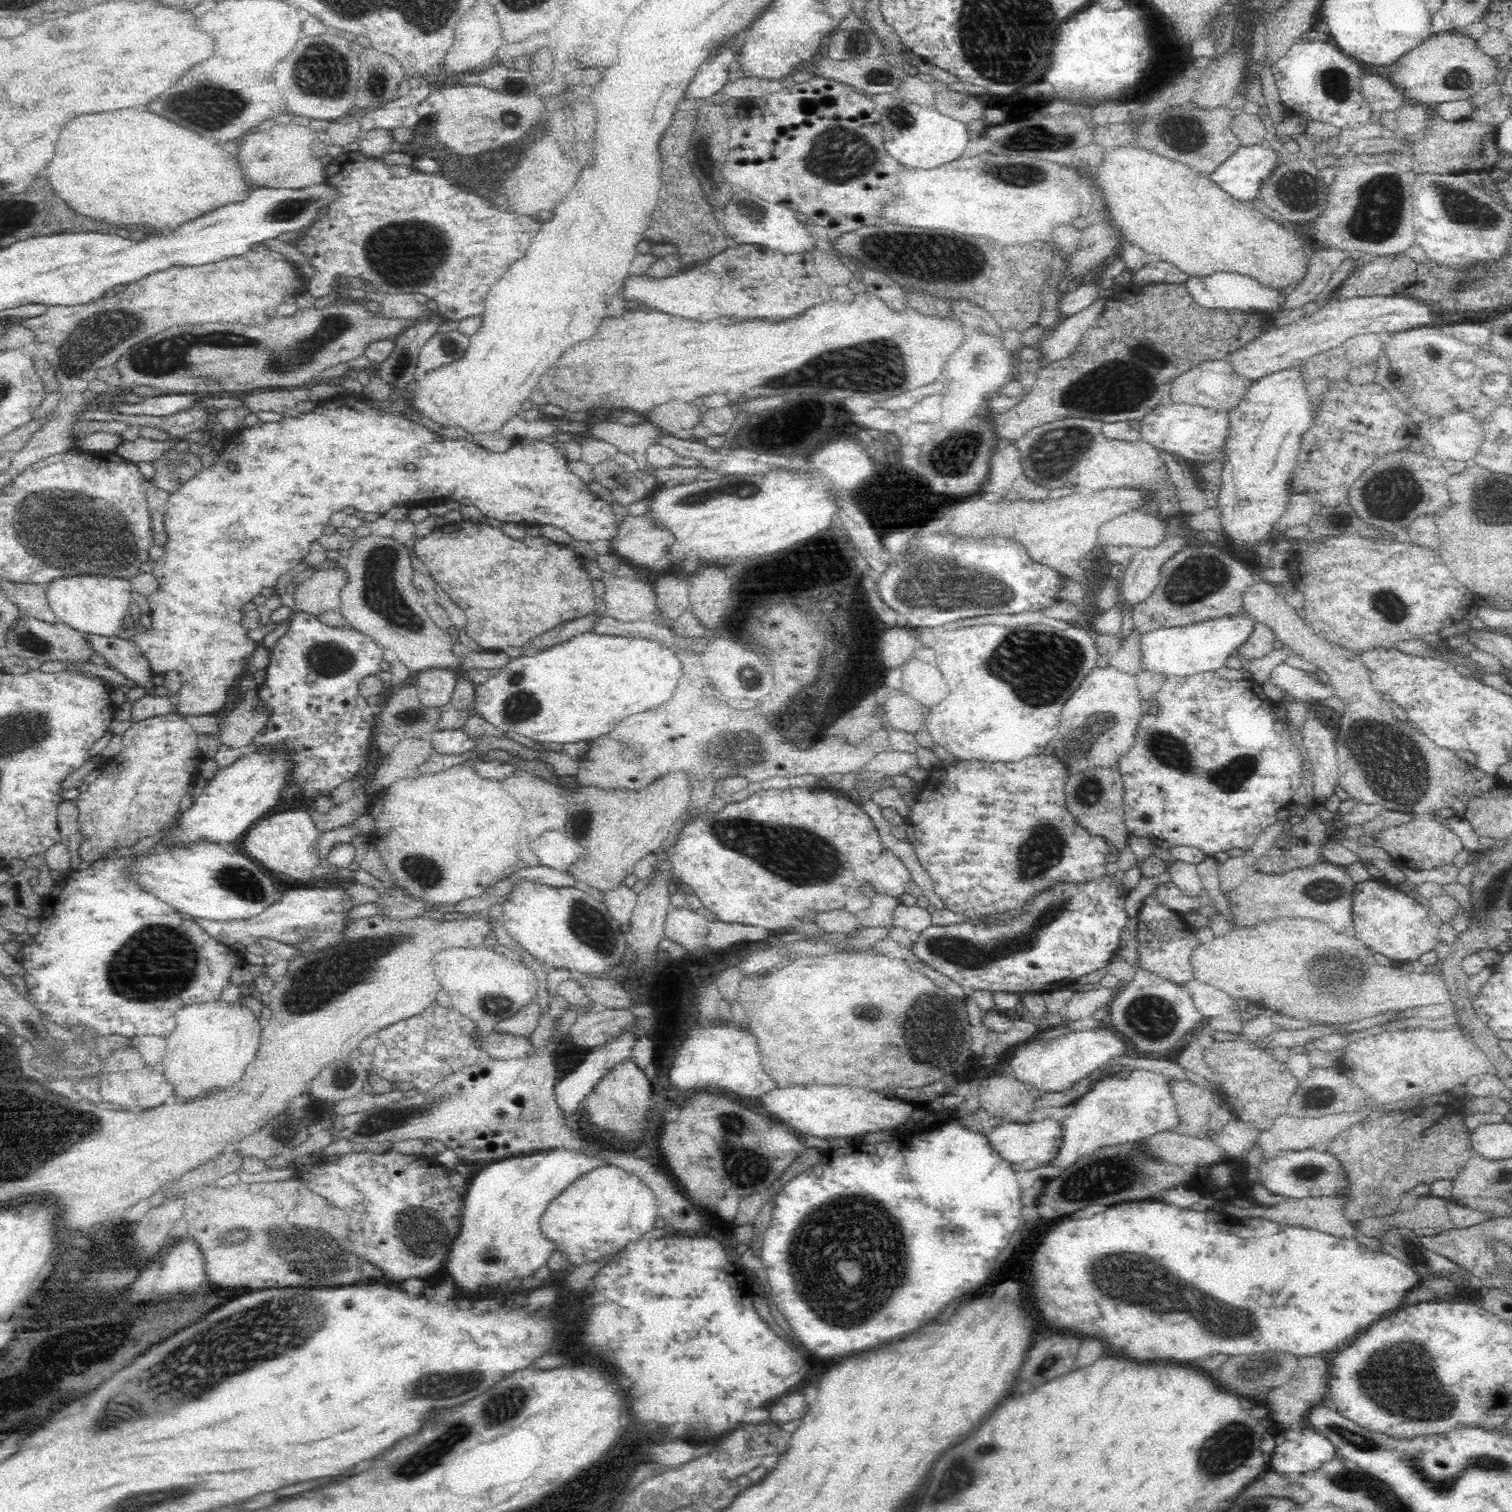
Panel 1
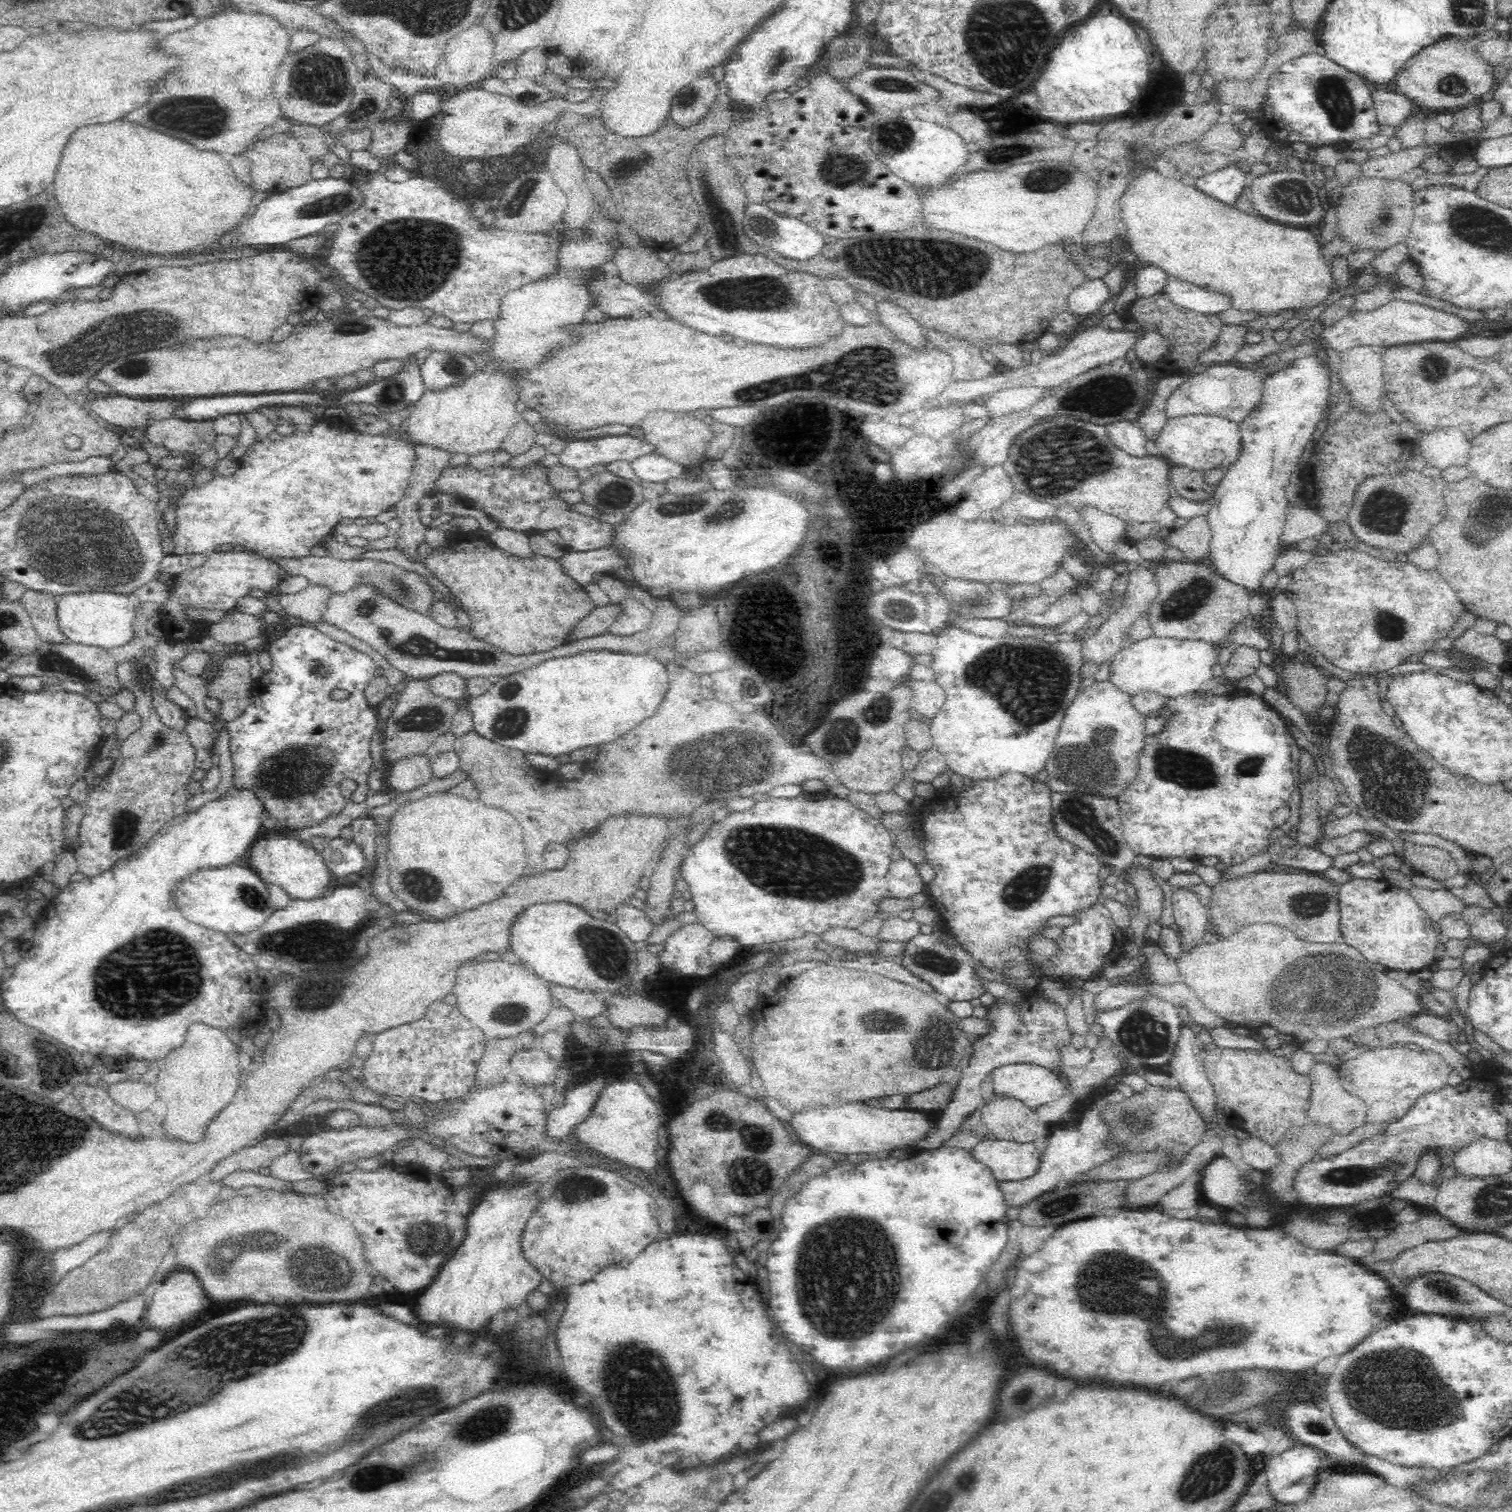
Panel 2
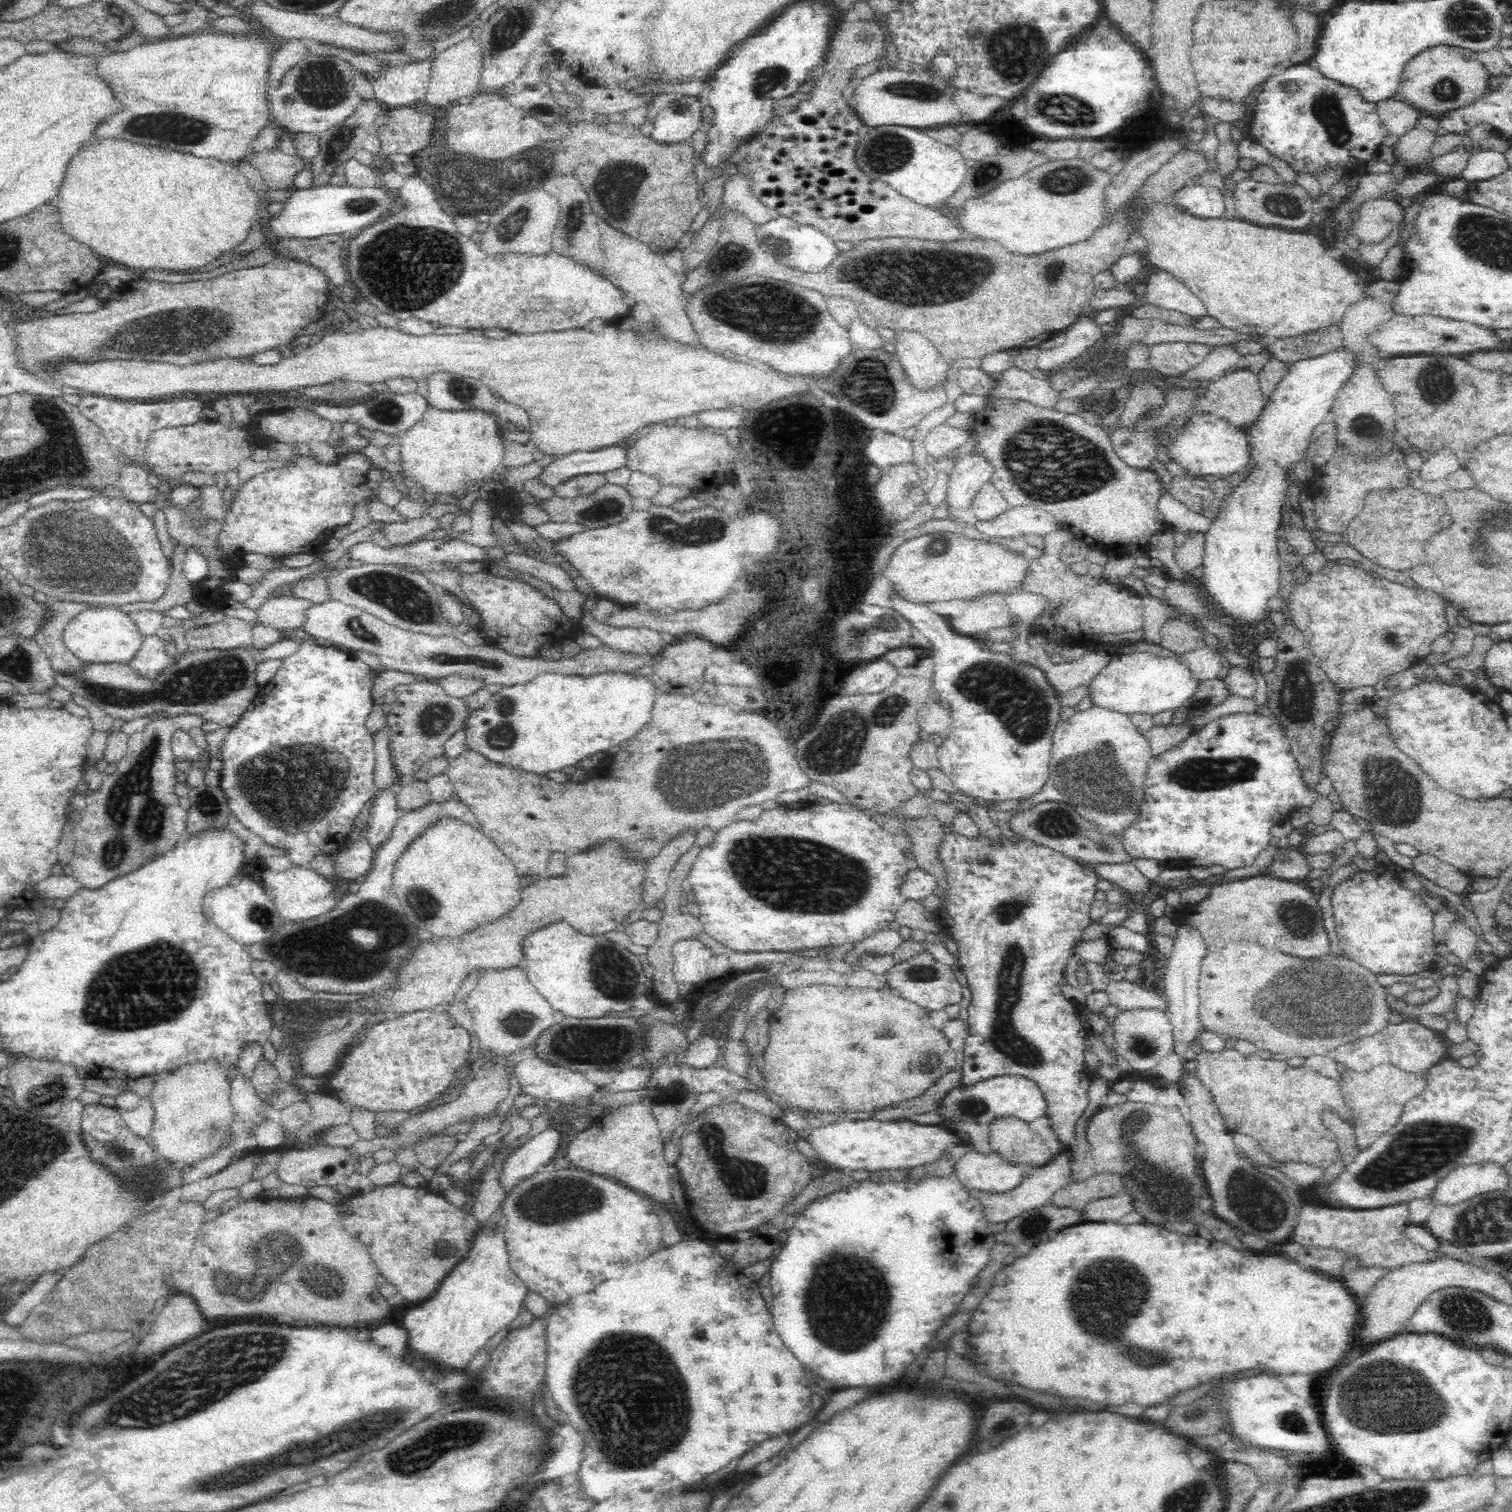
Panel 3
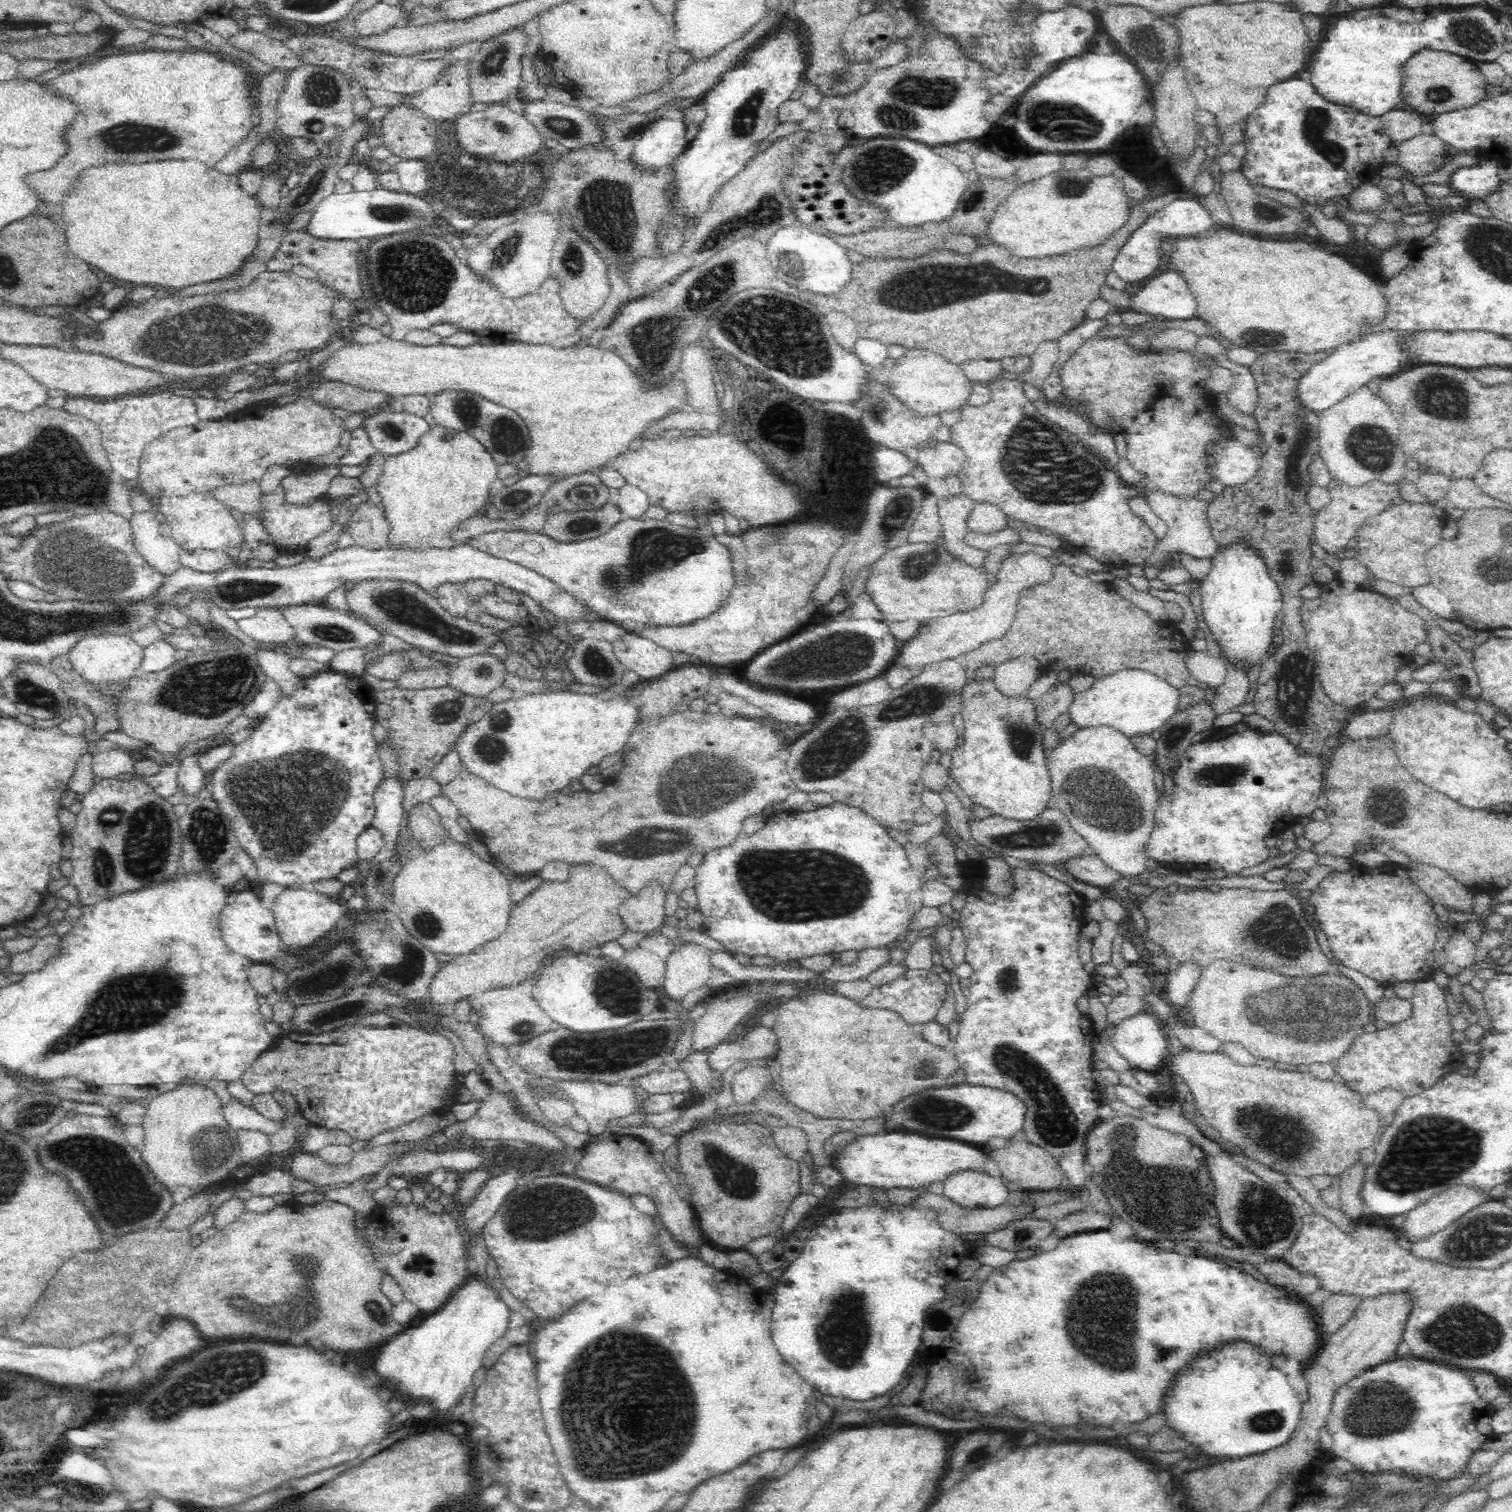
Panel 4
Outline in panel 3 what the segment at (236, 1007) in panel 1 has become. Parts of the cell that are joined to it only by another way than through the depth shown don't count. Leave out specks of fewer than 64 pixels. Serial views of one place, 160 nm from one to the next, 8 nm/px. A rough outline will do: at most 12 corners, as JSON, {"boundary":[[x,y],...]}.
{"boundary":[[216,1058],[154,1082],[153,1150],[195,1164],[232,1125]]}

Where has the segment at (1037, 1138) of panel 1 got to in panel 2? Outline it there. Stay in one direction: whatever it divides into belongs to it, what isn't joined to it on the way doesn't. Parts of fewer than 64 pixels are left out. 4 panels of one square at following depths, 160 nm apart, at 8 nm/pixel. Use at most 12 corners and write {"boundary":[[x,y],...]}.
{"boundary":[[990,1136],[972,1151],[1000,1182],[1034,1176],[1044,1151],[1034,1141]]}

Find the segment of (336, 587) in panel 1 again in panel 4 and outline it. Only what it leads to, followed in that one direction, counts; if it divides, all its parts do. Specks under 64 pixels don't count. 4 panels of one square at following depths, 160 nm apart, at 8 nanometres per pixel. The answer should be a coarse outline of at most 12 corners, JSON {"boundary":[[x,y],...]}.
{"boundary":[[258,607],[237,625],[258,644],[296,641],[282,607]]}

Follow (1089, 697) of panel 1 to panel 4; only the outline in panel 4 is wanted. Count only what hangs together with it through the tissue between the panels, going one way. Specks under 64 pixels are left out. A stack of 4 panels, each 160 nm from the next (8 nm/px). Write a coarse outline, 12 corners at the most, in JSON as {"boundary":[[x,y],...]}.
{"boundary":[[1080,727],[1047,764],[1052,805],[1125,878],[1144,873],[1155,770]]}

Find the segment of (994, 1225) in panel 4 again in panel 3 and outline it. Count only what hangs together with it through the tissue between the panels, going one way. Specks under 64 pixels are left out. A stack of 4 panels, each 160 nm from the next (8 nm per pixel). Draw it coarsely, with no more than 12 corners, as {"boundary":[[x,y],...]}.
{"boundary":[[1073,1149],[1027,1169],[1006,1192],[978,1191],[990,1224],[1050,1203],[1070,1184]]}

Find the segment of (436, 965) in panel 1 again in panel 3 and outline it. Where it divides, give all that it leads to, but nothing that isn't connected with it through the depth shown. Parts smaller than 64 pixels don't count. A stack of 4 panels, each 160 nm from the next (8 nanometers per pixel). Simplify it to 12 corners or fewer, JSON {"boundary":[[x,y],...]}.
{"boundary":[[521,966],[485,969],[463,1001],[478,1059],[534,1045],[554,1007]]}

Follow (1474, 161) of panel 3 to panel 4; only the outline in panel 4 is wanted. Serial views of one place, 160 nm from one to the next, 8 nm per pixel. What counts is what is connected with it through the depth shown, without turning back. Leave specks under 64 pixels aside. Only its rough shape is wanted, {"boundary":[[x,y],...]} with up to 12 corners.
{"boundary":[[1484,157],[1452,176],[1452,188],[1481,199],[1500,184],[1498,160]]}

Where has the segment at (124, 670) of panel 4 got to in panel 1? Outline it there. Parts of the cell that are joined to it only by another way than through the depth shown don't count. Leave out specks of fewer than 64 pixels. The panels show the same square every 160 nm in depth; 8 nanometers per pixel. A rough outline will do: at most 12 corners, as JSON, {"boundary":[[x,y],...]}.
{"boundary":[[61,576],[46,596],[58,620],[117,636],[130,579]]}

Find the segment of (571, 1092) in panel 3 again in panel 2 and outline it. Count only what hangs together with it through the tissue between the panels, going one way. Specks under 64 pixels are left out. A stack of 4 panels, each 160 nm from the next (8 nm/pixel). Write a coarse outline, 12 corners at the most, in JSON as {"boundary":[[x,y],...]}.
{"boundary":[[537,1046],[510,1055],[513,1073],[554,1084],[556,1064]]}

